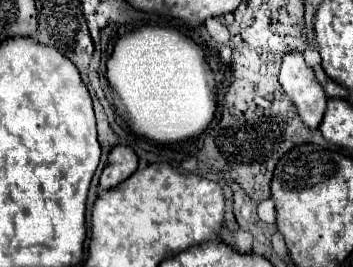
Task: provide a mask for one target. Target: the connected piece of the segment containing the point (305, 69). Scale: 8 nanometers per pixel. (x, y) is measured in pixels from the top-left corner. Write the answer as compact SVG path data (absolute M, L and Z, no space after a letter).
M288 53L282 59L280 85L296 105L302 123L308 129L318 129L326 111L326 95L314 77L314 71L304 63L302 53Z

